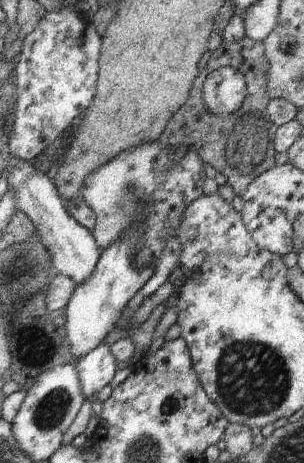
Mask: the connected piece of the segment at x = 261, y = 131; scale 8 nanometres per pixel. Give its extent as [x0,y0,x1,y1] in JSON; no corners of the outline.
[158,37,276,195]

